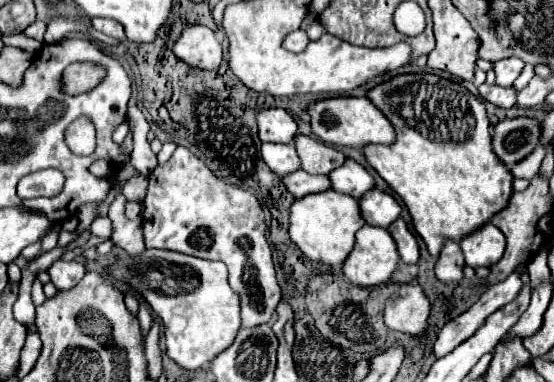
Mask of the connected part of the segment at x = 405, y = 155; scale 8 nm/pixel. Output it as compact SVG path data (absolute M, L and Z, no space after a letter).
M428 73L398 75L386 85L374 87L368 97L384 115L388 115L388 119L392 119L398 137L394 145L366 145L364 155L368 163L378 171L378 175L402 197L412 215L414 229L424 239L432 257L440 255L448 239L464 239L508 205L514 177L492 149L490 121L484 105L466 87L450 79L442 81L442 77Z

